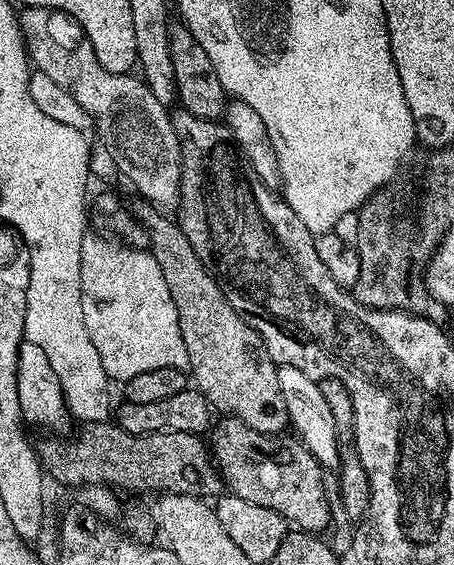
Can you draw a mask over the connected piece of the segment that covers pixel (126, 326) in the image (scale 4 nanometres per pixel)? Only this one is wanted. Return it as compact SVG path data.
M93 232L86 233L81 249L81 299L83 300L83 324L91 336L91 344L95 344L95 352L99 352L99 360L103 360L103 368L111 380L118 378L124 384L131 376L139 376L139 372L151 372L151 368L175 368L188 371L189 357L183 344L183 336L179 332L177 309L171 300L171 292L167 292L167 280L163 280L163 272L159 264L155 264L155 256L148 249L136 250L133 246L120 246L120 241L96 238Z

